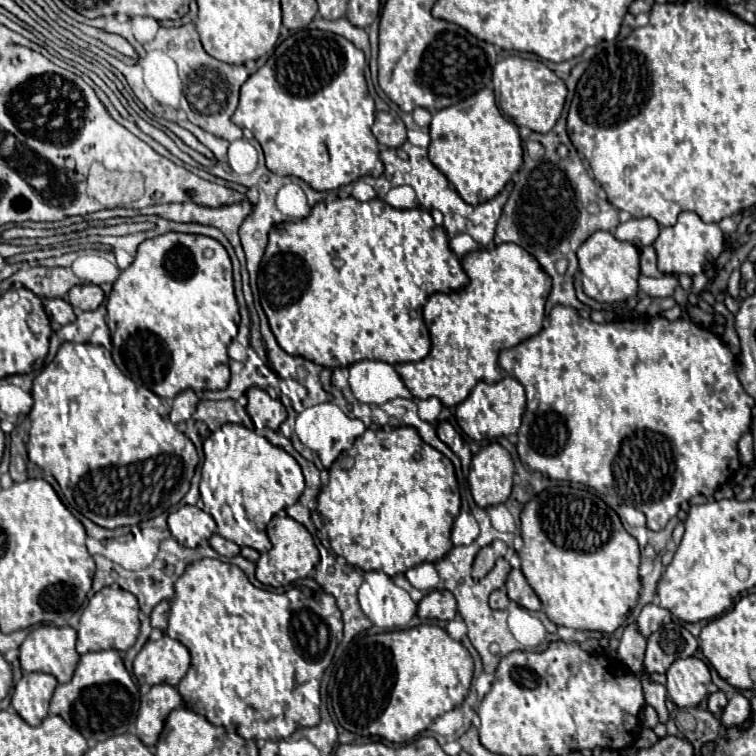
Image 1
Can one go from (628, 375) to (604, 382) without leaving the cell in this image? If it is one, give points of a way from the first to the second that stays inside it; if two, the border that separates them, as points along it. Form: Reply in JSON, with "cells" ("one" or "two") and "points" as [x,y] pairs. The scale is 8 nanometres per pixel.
{"cells":"one","points":[[618,377]]}

